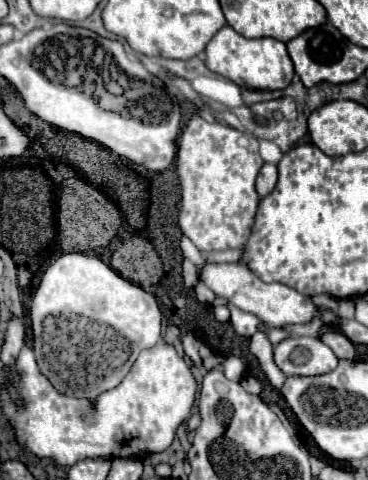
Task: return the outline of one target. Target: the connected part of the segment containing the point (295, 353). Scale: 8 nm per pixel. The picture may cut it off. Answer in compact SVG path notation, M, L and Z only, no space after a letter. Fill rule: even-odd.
M313 336L285 338L275 346L275 364L285 376L319 376L337 366L337 356L329 346Z

